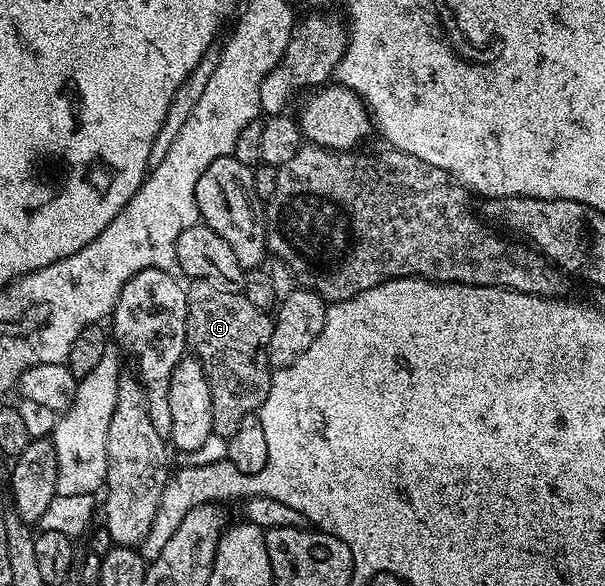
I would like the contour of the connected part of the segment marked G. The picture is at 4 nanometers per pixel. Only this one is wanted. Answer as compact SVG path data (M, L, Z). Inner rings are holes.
M192 281L187 290L187 348L202 363L206 371L206 383L210 383L210 407L214 407L212 432L217 438L227 439L234 435L234 431L238 431L238 427L242 427L242 419L253 416L259 410L270 391L273 370L268 363L268 344L273 318L265 310L254 307L254 303L250 303L243 292L235 289L223 289L209 281Z

